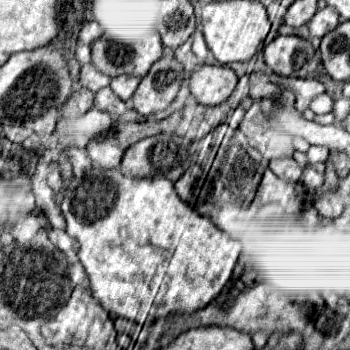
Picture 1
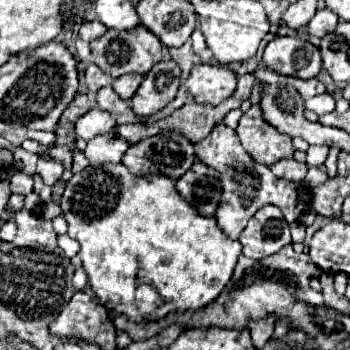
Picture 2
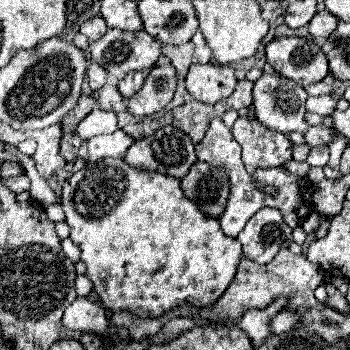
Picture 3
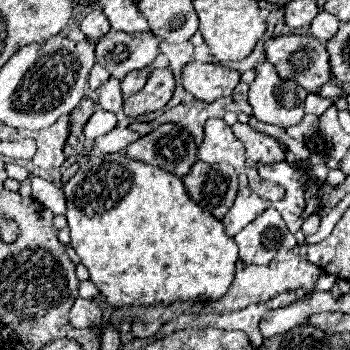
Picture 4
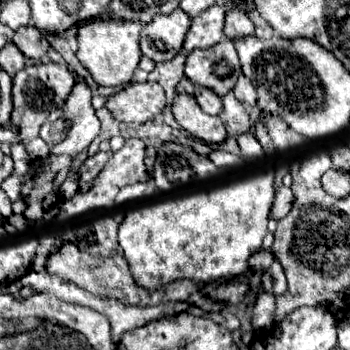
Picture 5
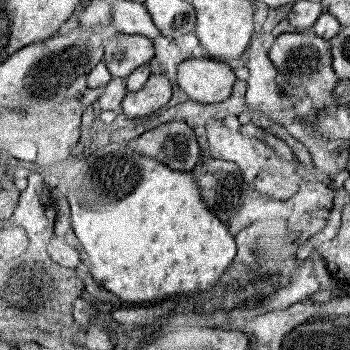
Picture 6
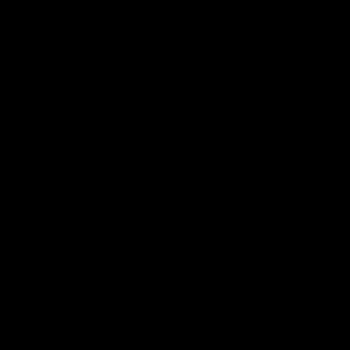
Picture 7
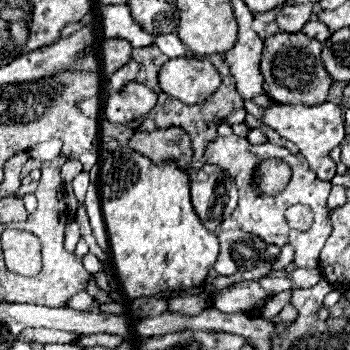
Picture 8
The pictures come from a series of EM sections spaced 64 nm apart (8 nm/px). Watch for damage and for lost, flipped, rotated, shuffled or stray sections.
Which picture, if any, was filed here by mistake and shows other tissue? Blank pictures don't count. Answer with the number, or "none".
none

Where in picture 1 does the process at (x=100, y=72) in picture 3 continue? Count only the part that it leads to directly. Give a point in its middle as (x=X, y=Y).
(x=94, y=81)

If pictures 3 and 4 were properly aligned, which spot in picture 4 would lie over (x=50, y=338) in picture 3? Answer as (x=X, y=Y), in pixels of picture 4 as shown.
(x=50, y=338)

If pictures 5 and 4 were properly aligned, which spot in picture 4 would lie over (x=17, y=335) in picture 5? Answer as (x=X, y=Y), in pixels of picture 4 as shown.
(x=348, y=331)

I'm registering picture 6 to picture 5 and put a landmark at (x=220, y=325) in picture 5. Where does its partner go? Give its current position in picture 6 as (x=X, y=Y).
(x=145, y=347)

